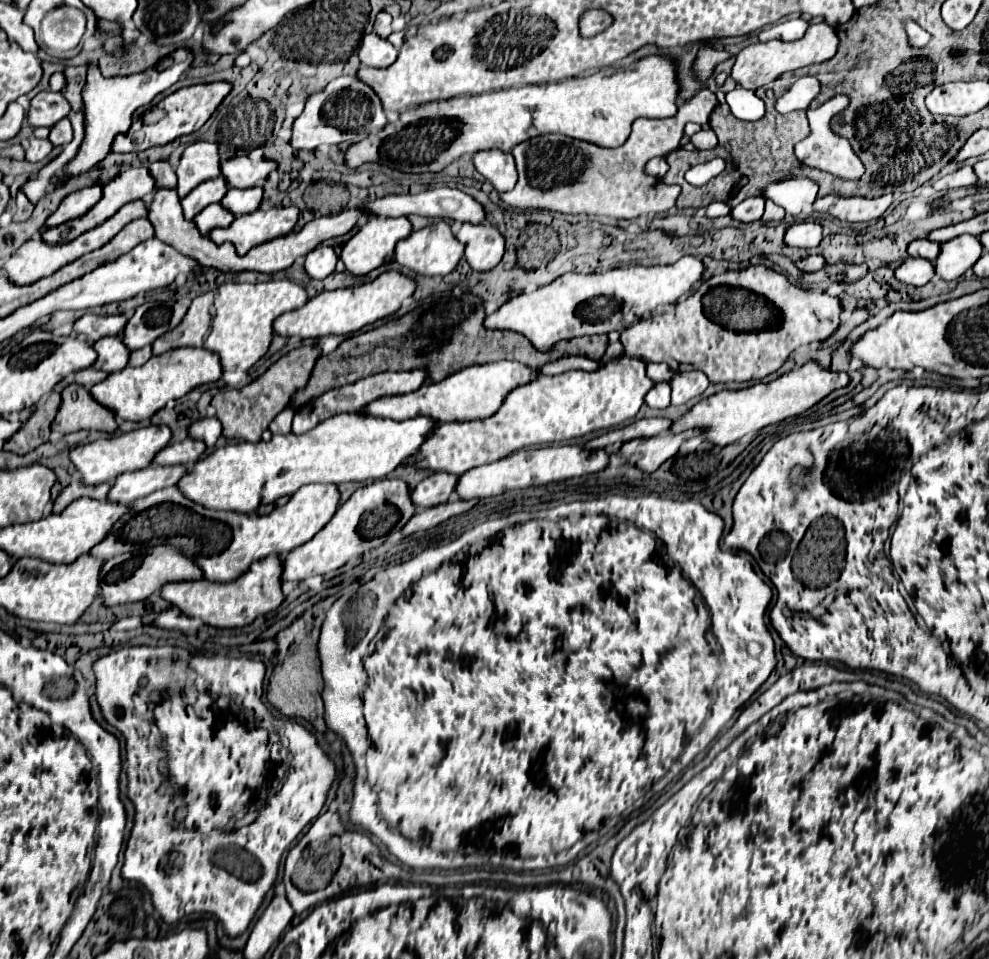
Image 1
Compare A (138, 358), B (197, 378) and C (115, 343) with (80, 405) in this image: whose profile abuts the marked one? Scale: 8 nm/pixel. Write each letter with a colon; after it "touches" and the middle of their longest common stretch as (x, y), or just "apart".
A: apart
B: touches (103, 405)
C: apart

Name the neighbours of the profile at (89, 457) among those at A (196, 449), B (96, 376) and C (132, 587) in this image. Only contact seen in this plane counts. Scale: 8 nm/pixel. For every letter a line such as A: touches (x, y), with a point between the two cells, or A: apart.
A: touches (159, 452)
B: apart
C: apart

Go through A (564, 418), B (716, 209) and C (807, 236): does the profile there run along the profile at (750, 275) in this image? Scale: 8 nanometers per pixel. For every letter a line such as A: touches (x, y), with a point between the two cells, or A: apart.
A: touches (636, 357)
B: apart
C: apart

